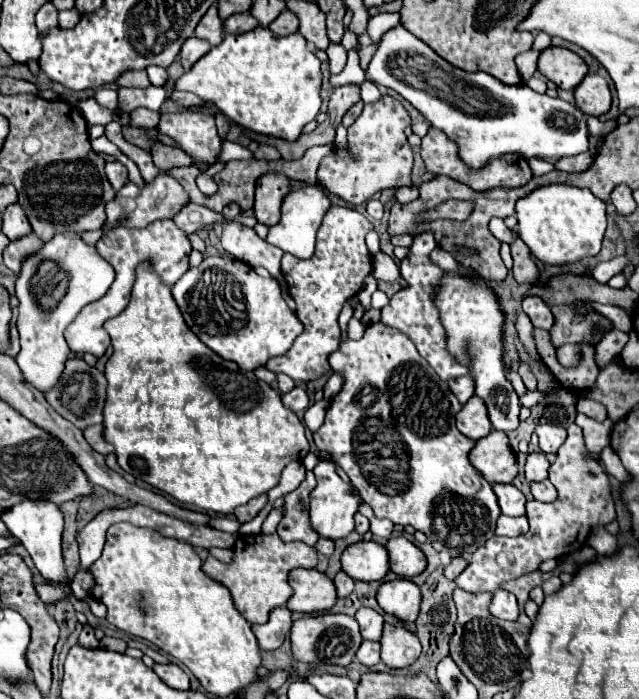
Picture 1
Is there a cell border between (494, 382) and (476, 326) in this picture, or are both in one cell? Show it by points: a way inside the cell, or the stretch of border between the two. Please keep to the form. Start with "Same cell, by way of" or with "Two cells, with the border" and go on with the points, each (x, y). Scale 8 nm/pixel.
Same cell, by way of (487, 354)

